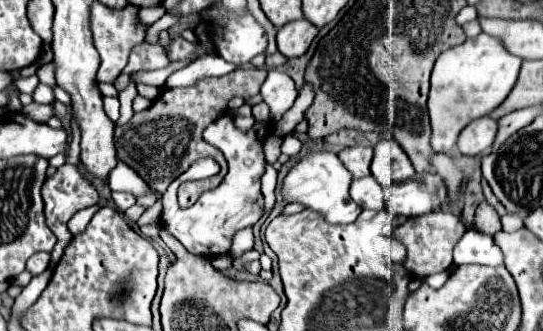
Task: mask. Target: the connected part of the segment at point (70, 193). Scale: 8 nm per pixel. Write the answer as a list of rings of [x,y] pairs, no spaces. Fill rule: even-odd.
[[[65,163],[63,167],[59,167],[59,169],[45,181],[45,185],[43,185],[43,189],[41,189],[41,195],[43,195],[43,201],[45,201],[47,225],[49,225],[49,229],[51,229],[51,231],[55,233],[55,237],[57,237],[57,245],[55,245],[55,249],[51,251],[51,261],[57,263],[57,261],[61,259],[65,247],[69,245],[71,237],[73,237],[71,231],[67,229],[69,219],[71,219],[77,211],[95,205],[97,199],[99,199],[99,195],[97,195],[97,191],[93,189],[93,185],[81,177],[81,173],[77,171],[77,167],[75,167],[75,165],[69,165],[69,163]]]

